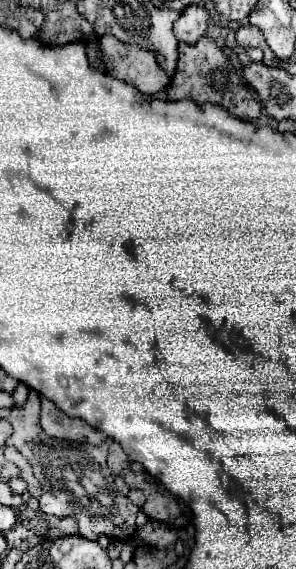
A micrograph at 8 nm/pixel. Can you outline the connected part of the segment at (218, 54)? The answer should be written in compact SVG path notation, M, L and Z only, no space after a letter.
M202 37L194 45L180 43L178 51L180 51L178 67L176 67L176 73L170 81L170 85L166 87L170 101L194 99L200 105L216 103L216 105L226 107L234 117L244 119L244 121L254 121L260 117L260 109L262 109L260 101L256 101L256 97L244 87L244 83L238 75L238 69L230 63L230 57L216 45L214 39Z

